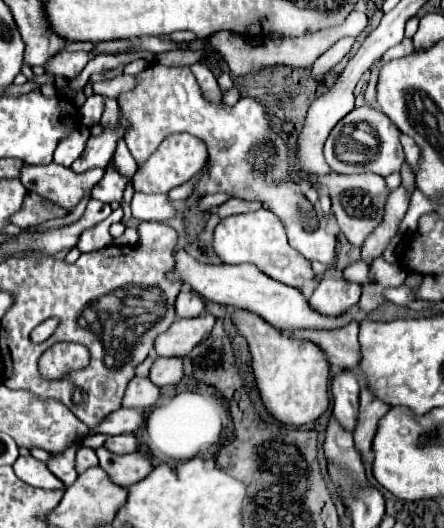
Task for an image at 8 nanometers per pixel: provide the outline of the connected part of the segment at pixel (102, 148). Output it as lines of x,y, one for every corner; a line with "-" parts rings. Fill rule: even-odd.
120,110
120,120
118,126
102,126
102,132
98,136
90,136
86,142
84,152
80,154
80,158
72,164
74,172
84,172
88,168
100,166
106,168
108,162
112,160
112,154
116,150
116,144
120,138
124,138
124,134
128,132
128,120
124,118
122,110

